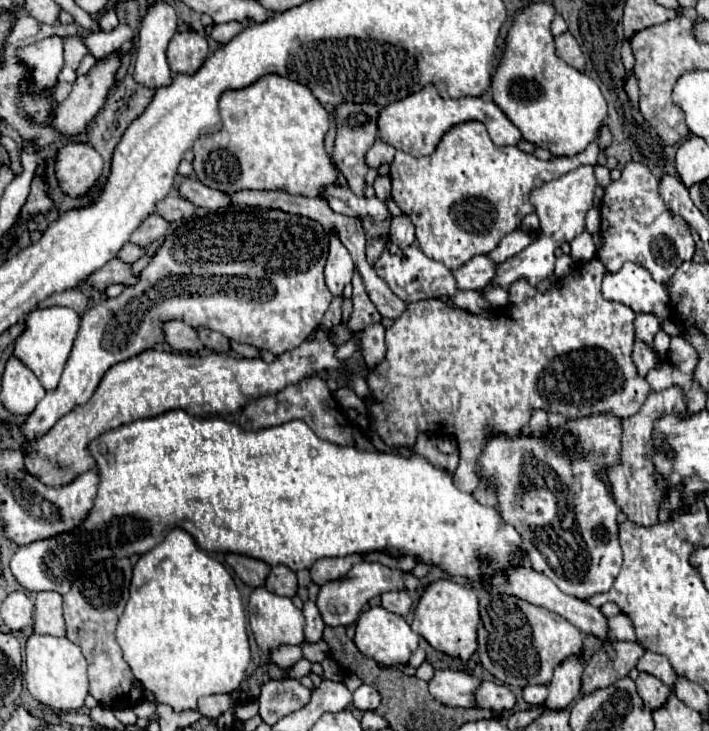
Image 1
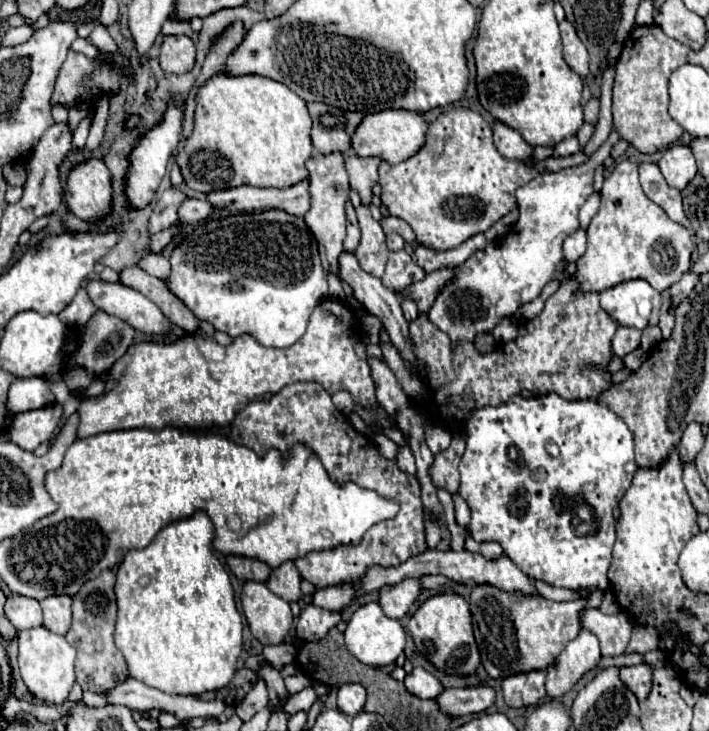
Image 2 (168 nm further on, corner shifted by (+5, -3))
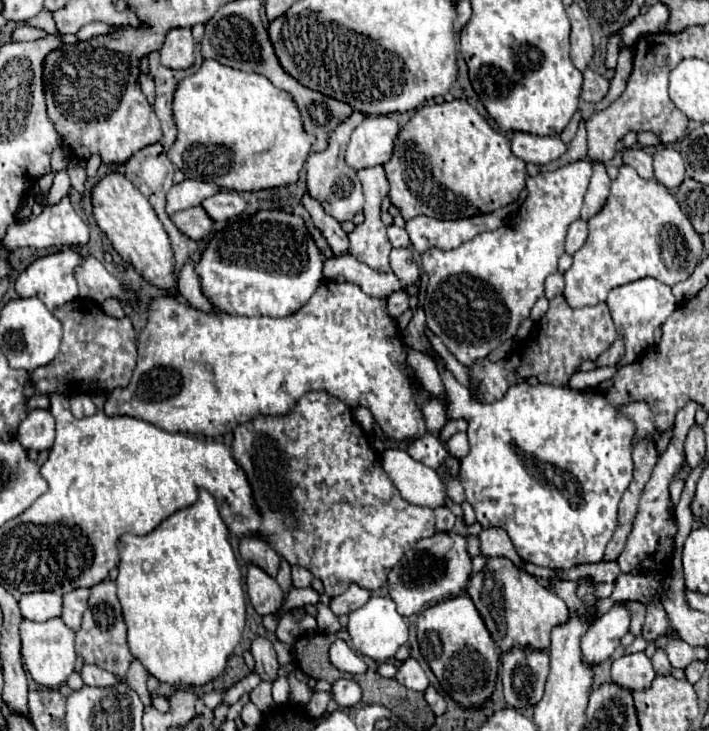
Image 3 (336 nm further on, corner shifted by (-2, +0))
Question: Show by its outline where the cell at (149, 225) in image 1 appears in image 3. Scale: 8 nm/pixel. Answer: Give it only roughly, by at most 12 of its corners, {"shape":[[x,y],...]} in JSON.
{"shape":[[186,179],[168,193],[166,211],[196,207],[220,191],[216,183]]}

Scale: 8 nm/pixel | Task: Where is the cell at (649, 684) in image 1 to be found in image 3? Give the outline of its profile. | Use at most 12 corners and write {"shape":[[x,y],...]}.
{"shape":[[644,653],[612,661],[612,683],[648,689],[656,673]]}

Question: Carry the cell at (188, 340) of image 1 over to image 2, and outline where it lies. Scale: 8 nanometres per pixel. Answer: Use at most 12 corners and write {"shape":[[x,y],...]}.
{"shape":[[85,284],[91,302],[137,330],[165,336],[169,318],[123,284]]}

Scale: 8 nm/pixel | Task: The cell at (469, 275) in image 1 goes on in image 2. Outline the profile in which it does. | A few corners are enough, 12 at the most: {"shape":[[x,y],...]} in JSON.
{"shape":[[443,266],[423,282],[409,286],[423,314],[433,306],[439,290],[455,278],[455,266]]}

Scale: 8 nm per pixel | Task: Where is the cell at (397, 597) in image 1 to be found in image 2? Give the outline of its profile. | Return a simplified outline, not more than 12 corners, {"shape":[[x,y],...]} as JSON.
{"shape":[[409,578],[379,590],[379,604],[389,618],[409,612],[421,592]]}

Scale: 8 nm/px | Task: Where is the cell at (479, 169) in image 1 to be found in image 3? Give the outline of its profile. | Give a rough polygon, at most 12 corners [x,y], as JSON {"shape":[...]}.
{"shape":[[464,99],[420,107],[384,163],[404,219],[514,203],[526,163]]}

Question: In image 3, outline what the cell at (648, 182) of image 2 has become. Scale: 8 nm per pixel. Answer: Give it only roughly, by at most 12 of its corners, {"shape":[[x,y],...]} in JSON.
{"shape":[[626,149],[626,165],[640,177],[654,179],[652,155],[646,151]]}

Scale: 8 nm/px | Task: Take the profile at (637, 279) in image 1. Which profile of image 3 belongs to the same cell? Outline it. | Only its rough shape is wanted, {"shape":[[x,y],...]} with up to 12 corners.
{"shape":[[644,277],[608,293],[626,343],[618,365],[654,345],[676,311],[672,287]]}

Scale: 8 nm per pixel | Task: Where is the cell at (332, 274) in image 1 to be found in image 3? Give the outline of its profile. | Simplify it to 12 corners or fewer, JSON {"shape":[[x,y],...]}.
{"shape":[[352,111],[328,147],[306,161],[308,193],[338,221],[362,211],[364,193],[344,161]]}

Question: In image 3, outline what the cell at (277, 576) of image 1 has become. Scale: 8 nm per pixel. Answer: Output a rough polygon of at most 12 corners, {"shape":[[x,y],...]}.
{"shape":[[292,567],[294,587],[310,587],[314,575],[308,569]]}

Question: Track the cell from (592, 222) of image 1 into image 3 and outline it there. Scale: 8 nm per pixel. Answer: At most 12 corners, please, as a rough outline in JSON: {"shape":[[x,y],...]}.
{"shape":[[594,161],[584,197],[584,221],[602,209],[610,193],[606,167]]}

